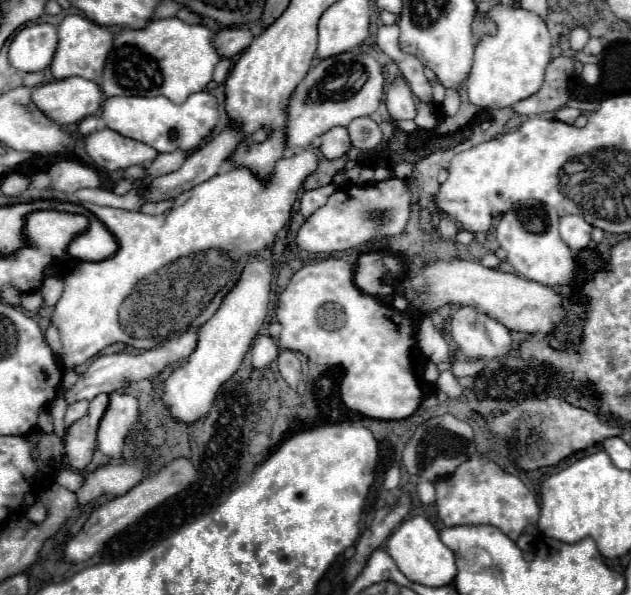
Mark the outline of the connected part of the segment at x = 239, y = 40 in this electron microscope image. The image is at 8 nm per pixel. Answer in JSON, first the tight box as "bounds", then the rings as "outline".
{"bounds":[213,28,253,58],"outline":[[[219,28],[215,34],[213,34],[213,48],[225,56],[225,58],[231,58],[235,54],[239,54],[241,50],[245,50],[253,40],[253,34],[249,28]]]}

